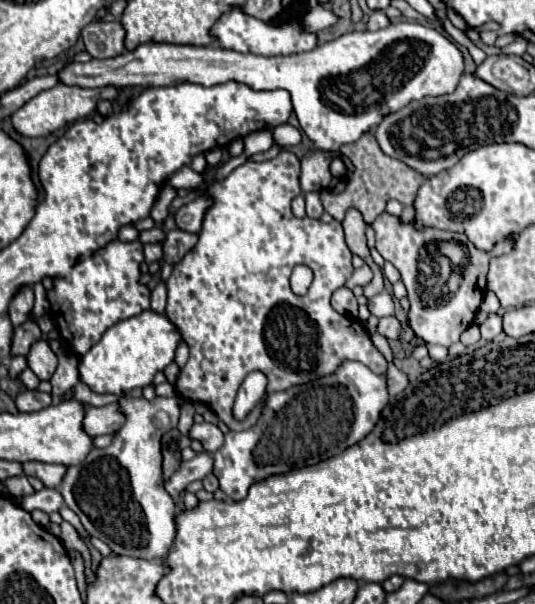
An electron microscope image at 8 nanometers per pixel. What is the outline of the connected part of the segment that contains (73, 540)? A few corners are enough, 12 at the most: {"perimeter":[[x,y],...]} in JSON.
{"perimeter":[[69,522],[61,524],[59,540],[85,562],[85,580],[93,584],[91,554],[81,534]]}

